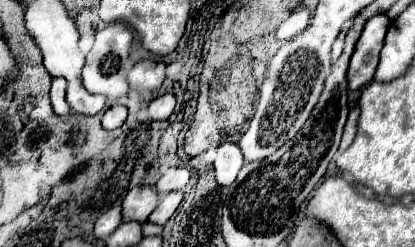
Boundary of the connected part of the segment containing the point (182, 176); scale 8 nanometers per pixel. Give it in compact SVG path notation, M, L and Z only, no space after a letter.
M170 168L166 170L166 174L156 182L156 192L158 196L166 196L168 192L174 190L182 190L190 180L190 172L186 168Z

